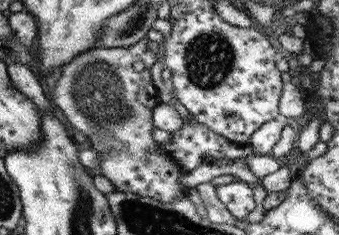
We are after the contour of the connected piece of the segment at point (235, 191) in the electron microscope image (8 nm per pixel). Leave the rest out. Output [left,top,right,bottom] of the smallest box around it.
[215,179,256,219]

